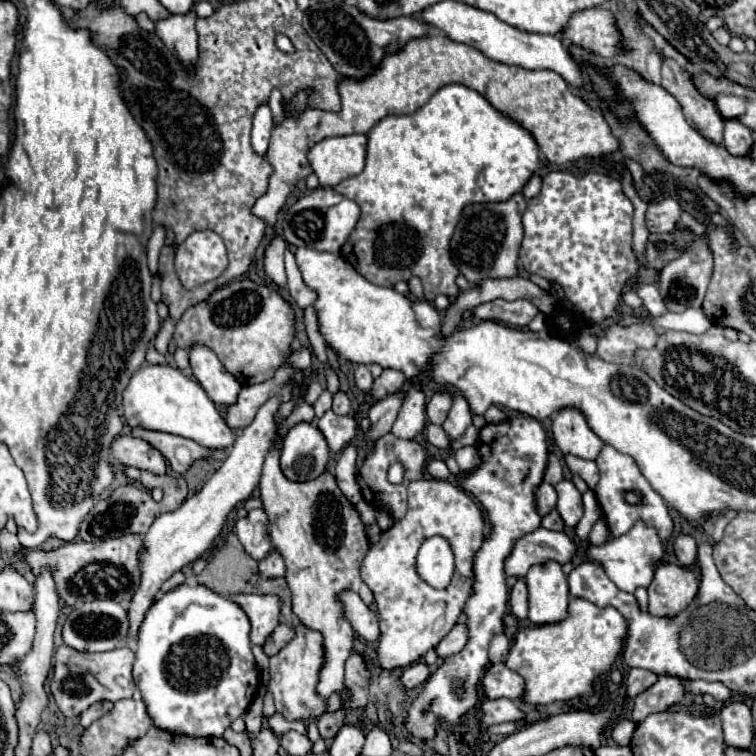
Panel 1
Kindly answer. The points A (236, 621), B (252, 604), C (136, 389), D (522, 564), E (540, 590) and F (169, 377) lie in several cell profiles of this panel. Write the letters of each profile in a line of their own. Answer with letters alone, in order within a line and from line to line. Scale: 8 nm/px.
A
B
C F
D
E

